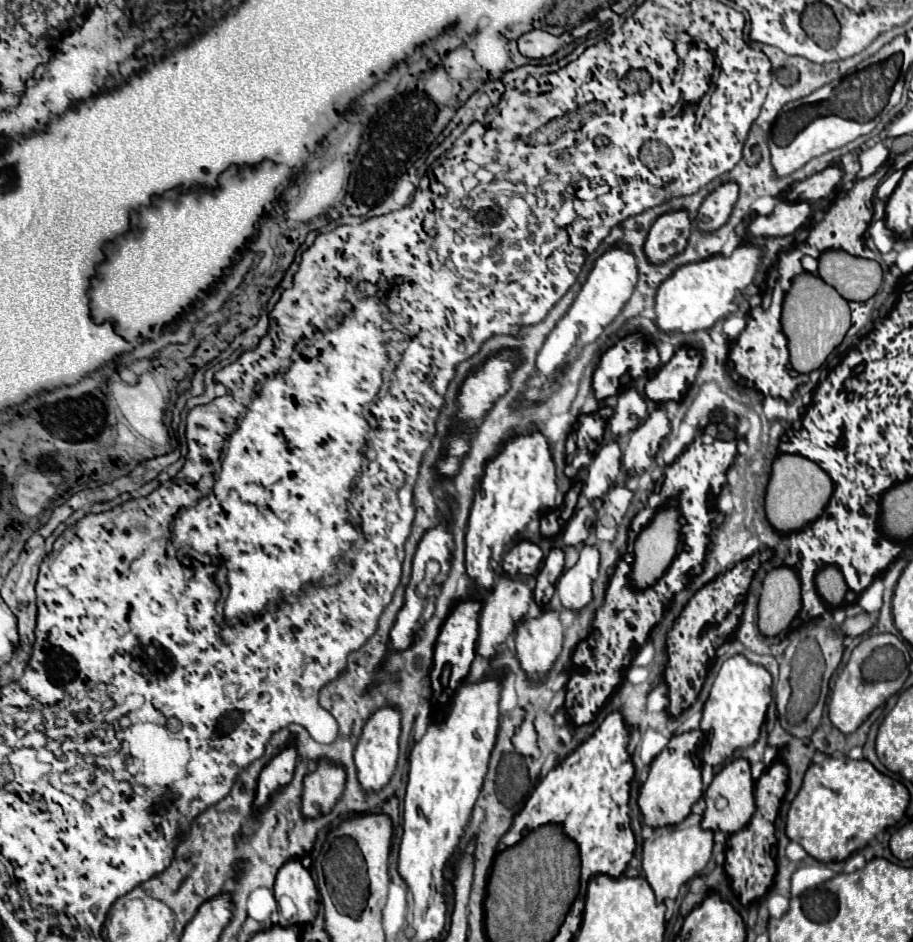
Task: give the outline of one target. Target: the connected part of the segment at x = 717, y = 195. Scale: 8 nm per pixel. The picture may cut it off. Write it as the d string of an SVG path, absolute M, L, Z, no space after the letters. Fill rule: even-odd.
M734 182L722 184L702 202L696 216L696 220L702 224L696 224L696 228L700 232L716 232L720 226L728 222L736 198L738 198L738 186L734 186Z

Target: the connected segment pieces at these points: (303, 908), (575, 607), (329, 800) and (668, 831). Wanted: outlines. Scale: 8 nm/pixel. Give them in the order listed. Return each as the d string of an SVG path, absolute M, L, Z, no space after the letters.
M290 860L276 876L274 898L290 896L298 912L284 926L306 926L312 924L318 914L318 890L310 872L298 862Z
M584 546L580 550L580 560L576 562L576 566L568 568L558 580L556 588L562 606L572 612L578 612L592 600L592 582L598 574L598 564L598 548Z
M318 762L318 770L310 772L304 782L302 814L304 818L318 818L330 814L344 790L346 774L340 766Z
M690 814L680 824L654 828L654 834L644 842L642 872L644 878L650 882L658 902L678 896L682 884L694 878L708 864L712 856L712 846L714 846L714 832L704 830L700 826L700 816L696 814Z

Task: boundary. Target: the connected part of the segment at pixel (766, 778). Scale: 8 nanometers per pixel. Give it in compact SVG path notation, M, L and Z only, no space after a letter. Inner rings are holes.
M774 760L756 780L756 812L752 820L742 830L728 836L724 868L728 878L732 880L732 890L738 892L742 904L750 904L762 898L774 882L774 874L776 874L776 862L772 858L772 846L776 842L774 822L778 816L782 796L786 794L786 782L788 782L786 764L782 760Z

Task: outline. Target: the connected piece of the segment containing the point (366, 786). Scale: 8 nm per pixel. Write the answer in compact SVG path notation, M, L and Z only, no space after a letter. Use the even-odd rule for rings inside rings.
M386 706L370 716L354 752L354 762L358 758L358 782L364 792L378 792L390 782L398 762L398 736L400 736L400 714L396 708Z

